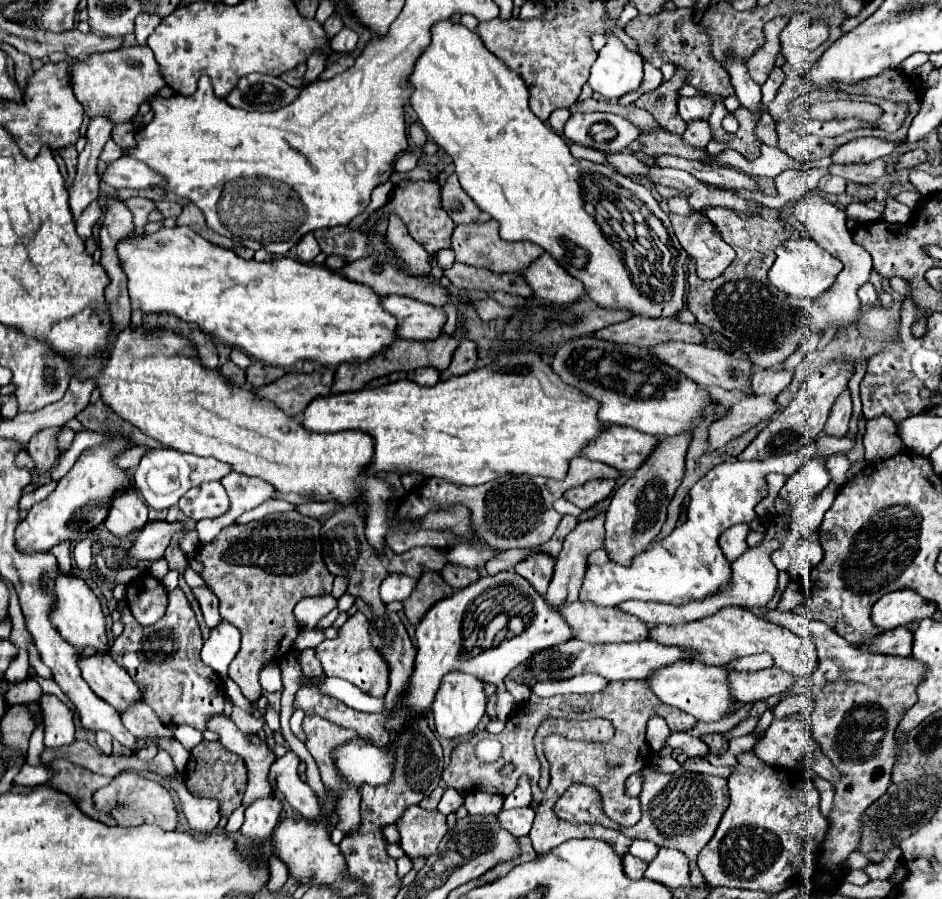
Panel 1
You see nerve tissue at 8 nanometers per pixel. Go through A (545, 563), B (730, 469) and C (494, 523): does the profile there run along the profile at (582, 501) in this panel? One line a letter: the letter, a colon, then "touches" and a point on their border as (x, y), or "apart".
A: apart
B: apart
C: touches (588, 482)

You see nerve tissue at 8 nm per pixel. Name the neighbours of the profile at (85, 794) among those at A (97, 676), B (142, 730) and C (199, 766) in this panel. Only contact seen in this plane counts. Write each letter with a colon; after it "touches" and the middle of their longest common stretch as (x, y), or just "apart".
A: apart
B: apart
C: apart

